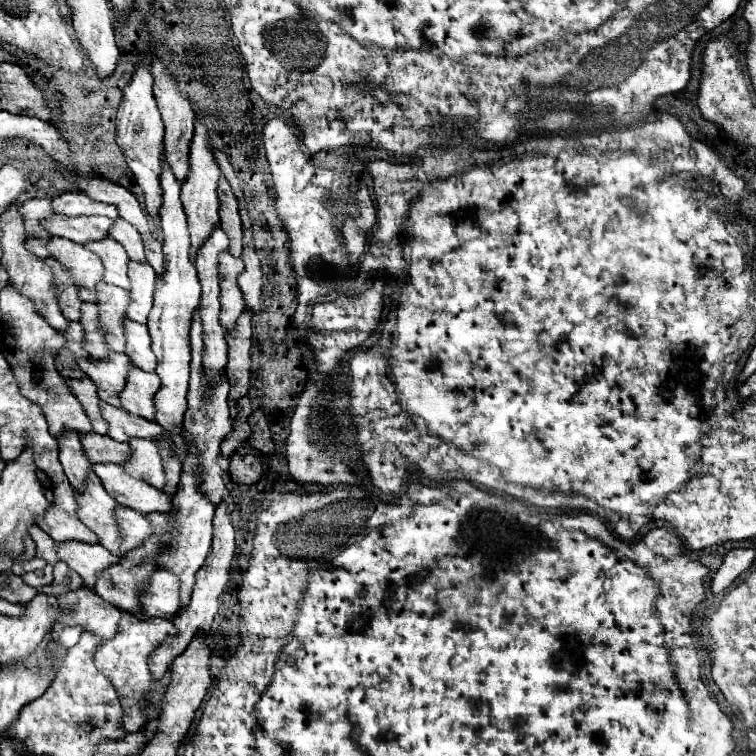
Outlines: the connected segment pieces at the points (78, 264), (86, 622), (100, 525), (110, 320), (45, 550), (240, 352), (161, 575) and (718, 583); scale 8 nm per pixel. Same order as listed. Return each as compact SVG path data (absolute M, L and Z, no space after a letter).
M53 238L49 242L49 252L53 252L53 258L73 268L73 276L77 276L77 284L81 284L81 300L97 302L95 286L103 282L103 272L105 272L101 258L89 252L85 246L61 238Z
M79 588L59 596L59 602L63 608L75 610L75 616L57 622L67 626L81 626L87 632L101 636L103 640L109 640L119 632L119 620L123 612L119 608L113 608L113 604L101 600L99 596L93 596L93 592Z
M89 476L89 488L85 488L85 496L77 496L77 502L81 522L101 538L101 544L109 552L121 556L121 532L115 520L115 510L119 504L105 492L97 476Z
M101 284L101 324L105 324L105 330L109 332L109 348L113 352L125 352L125 328L123 322L127 318L127 308L129 308L129 292L111 284Z
M39 526L29 528L29 536L31 536L33 542L35 542L35 554L37 554L39 558L43 558L49 566L55 566L55 564L59 562L57 550L55 550L55 542L53 542L49 536L45 536L45 532L41 532Z
M249 308L245 310L245 316L237 320L237 328L233 332L227 332L229 340L229 362L225 366L225 374L231 384L229 392L229 408L231 418L237 418L237 400L245 396L251 388L251 348L253 348L253 332L251 332L251 316Z
M157 568L153 584L149 584L149 600L145 600L145 612L149 618L173 620L179 608L181 580L165 568Z
M735 548L731 552L725 554L721 568L715 572L713 580L711 580L711 592L717 594L721 590L725 590L743 570L749 568L749 564L753 562L755 552L753 550L743 550L743 548Z

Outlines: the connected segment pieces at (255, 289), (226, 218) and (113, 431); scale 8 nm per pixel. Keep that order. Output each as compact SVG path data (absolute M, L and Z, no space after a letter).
M243 250L243 260L247 262L247 268L245 268L245 272L239 276L239 288L243 290L243 294L245 294L245 298L247 298L247 304L251 306L251 312L253 312L253 306L259 306L259 312L261 312L263 274L261 274L261 266L259 266L259 260L257 260L257 254L255 254L255 250Z
M221 178L221 184L219 184L219 200L221 200L221 208L219 208L219 222L221 222L221 228L225 228L225 234L229 236L231 240L231 248L229 252L233 256L241 256L241 250L243 250L243 230L241 230L241 218L239 218L239 210L237 210L237 198L233 196L231 192L231 186L225 178Z
M101 402L101 414L109 420L109 436L117 442L129 442L131 438L147 438L147 440L163 440L165 430L161 424L153 424L149 420L141 420L121 408L113 408L111 404Z

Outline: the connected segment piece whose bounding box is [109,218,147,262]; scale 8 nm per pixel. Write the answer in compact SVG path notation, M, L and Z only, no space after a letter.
M117 218L113 222L113 232L109 232L109 236L117 242L123 244L123 248L127 250L129 258L135 262L147 262L145 258L145 248L143 248L143 238L137 232L137 228L133 228L129 222Z

